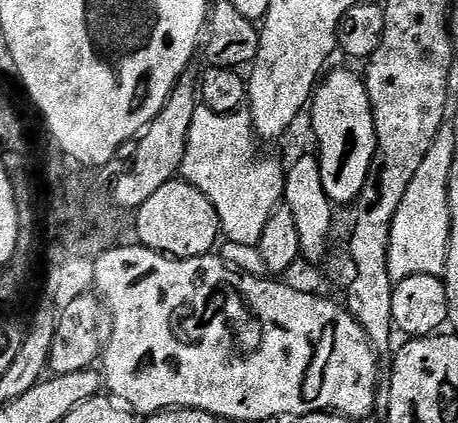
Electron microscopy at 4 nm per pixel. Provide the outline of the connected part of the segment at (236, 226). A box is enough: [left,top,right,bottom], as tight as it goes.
[180,109,285,247]

